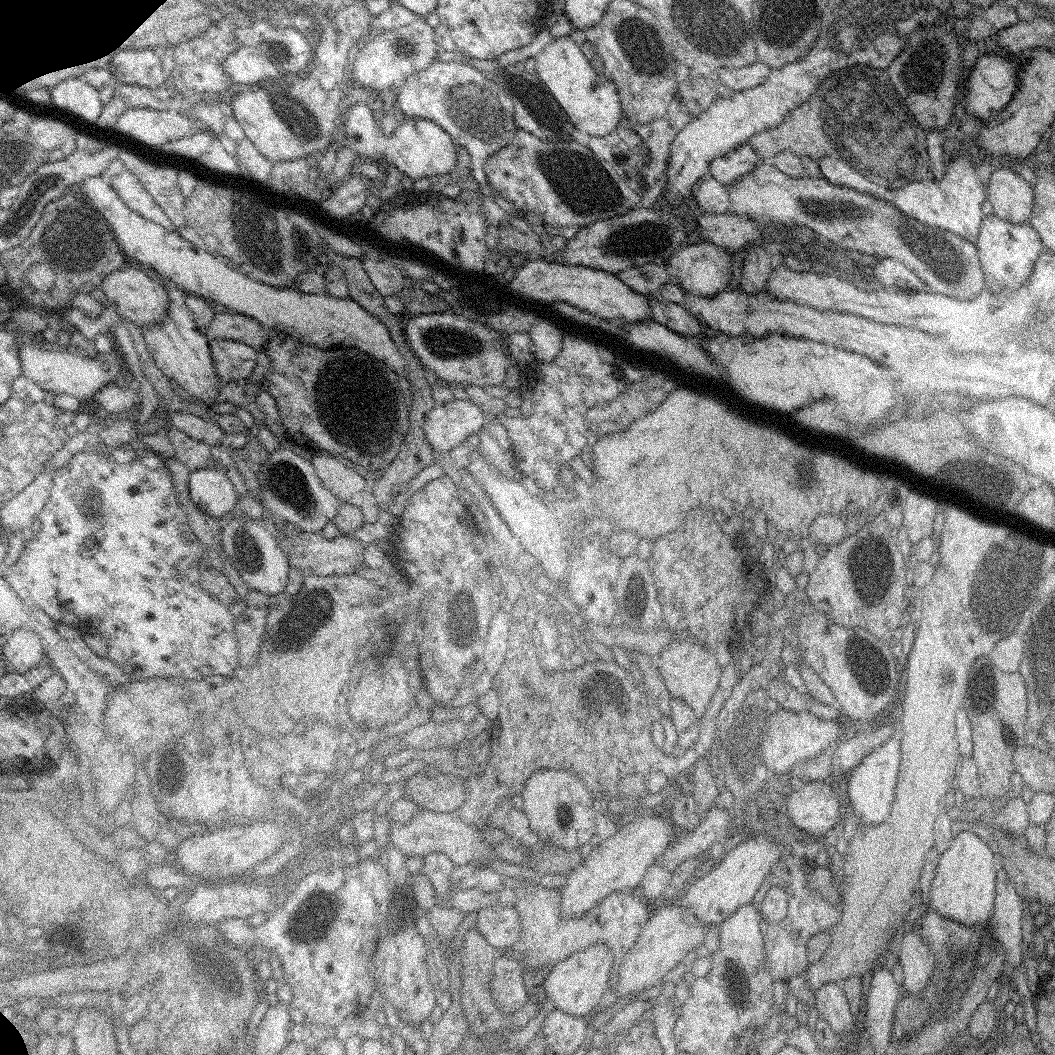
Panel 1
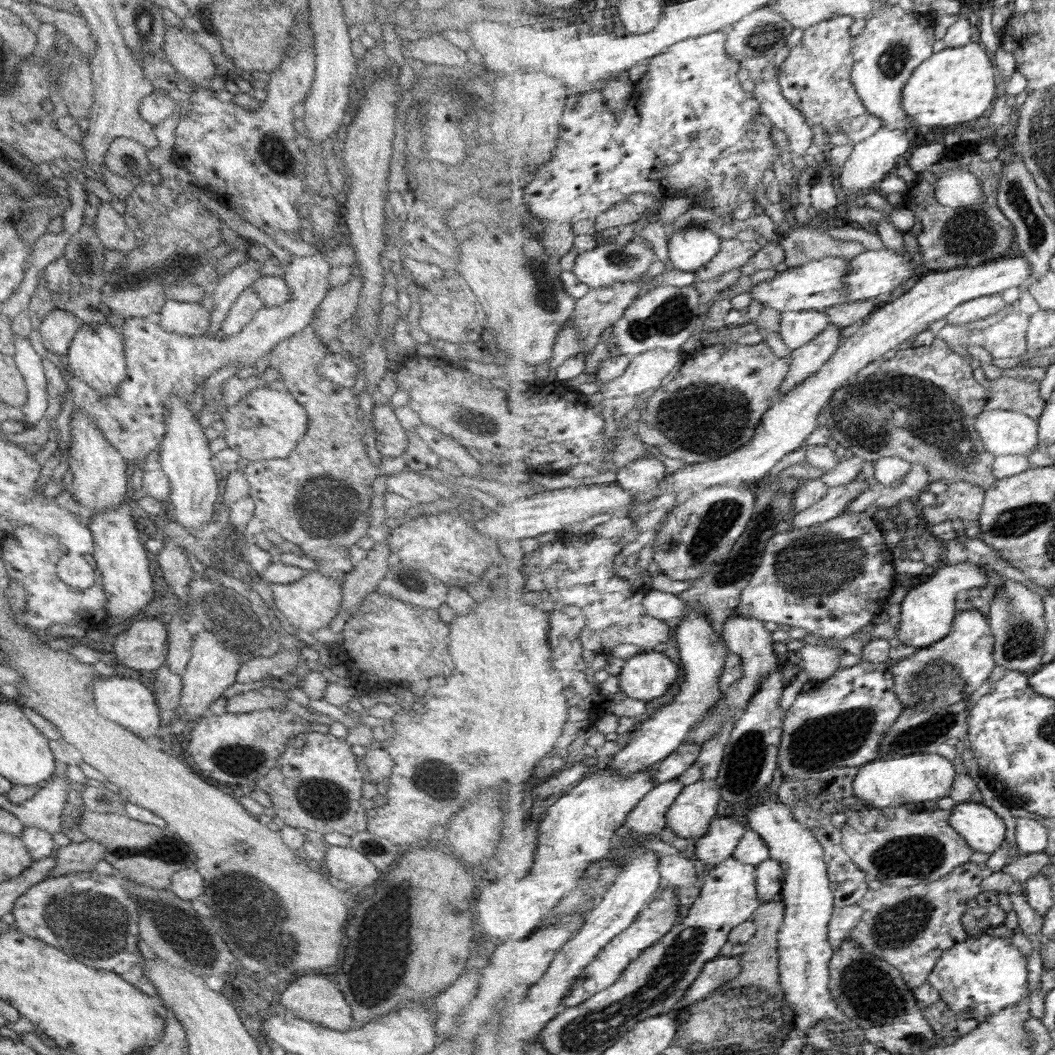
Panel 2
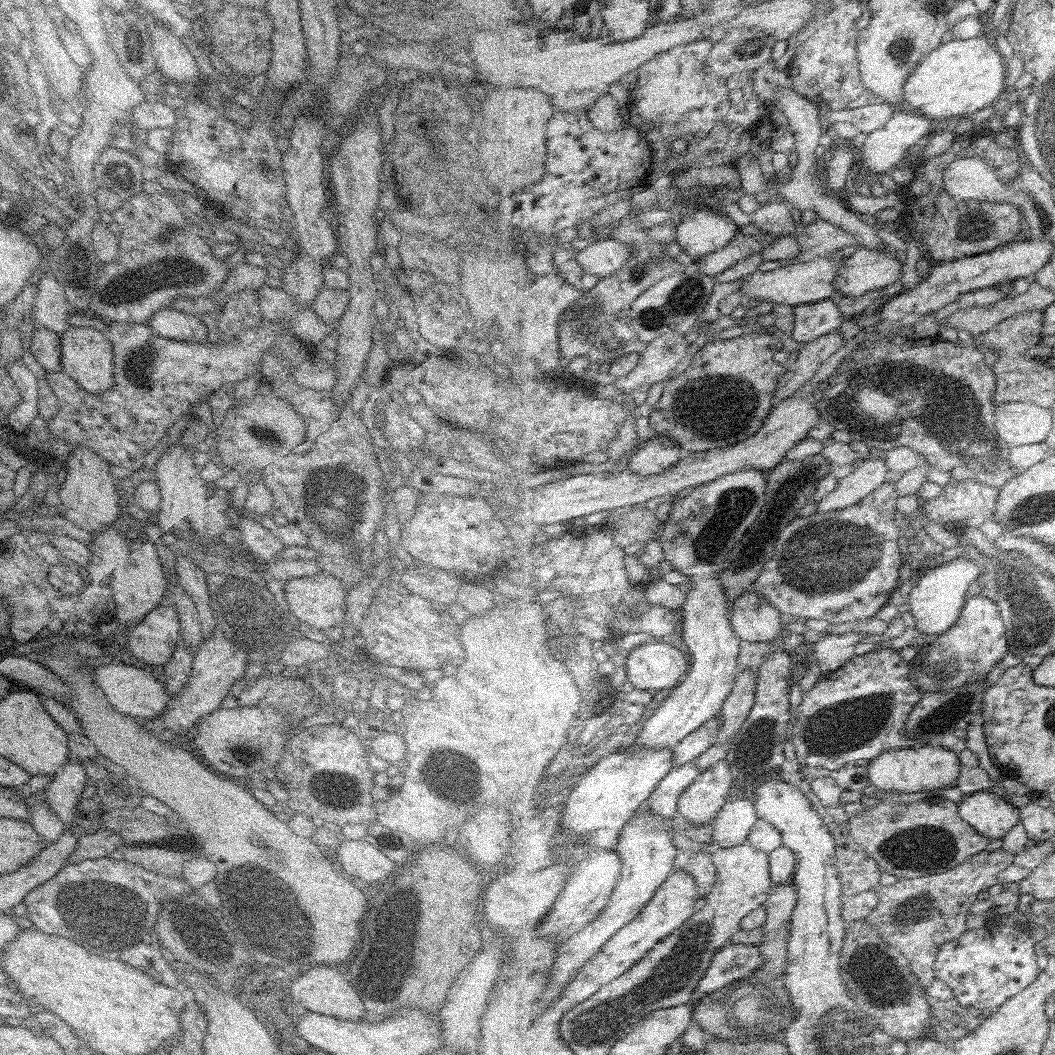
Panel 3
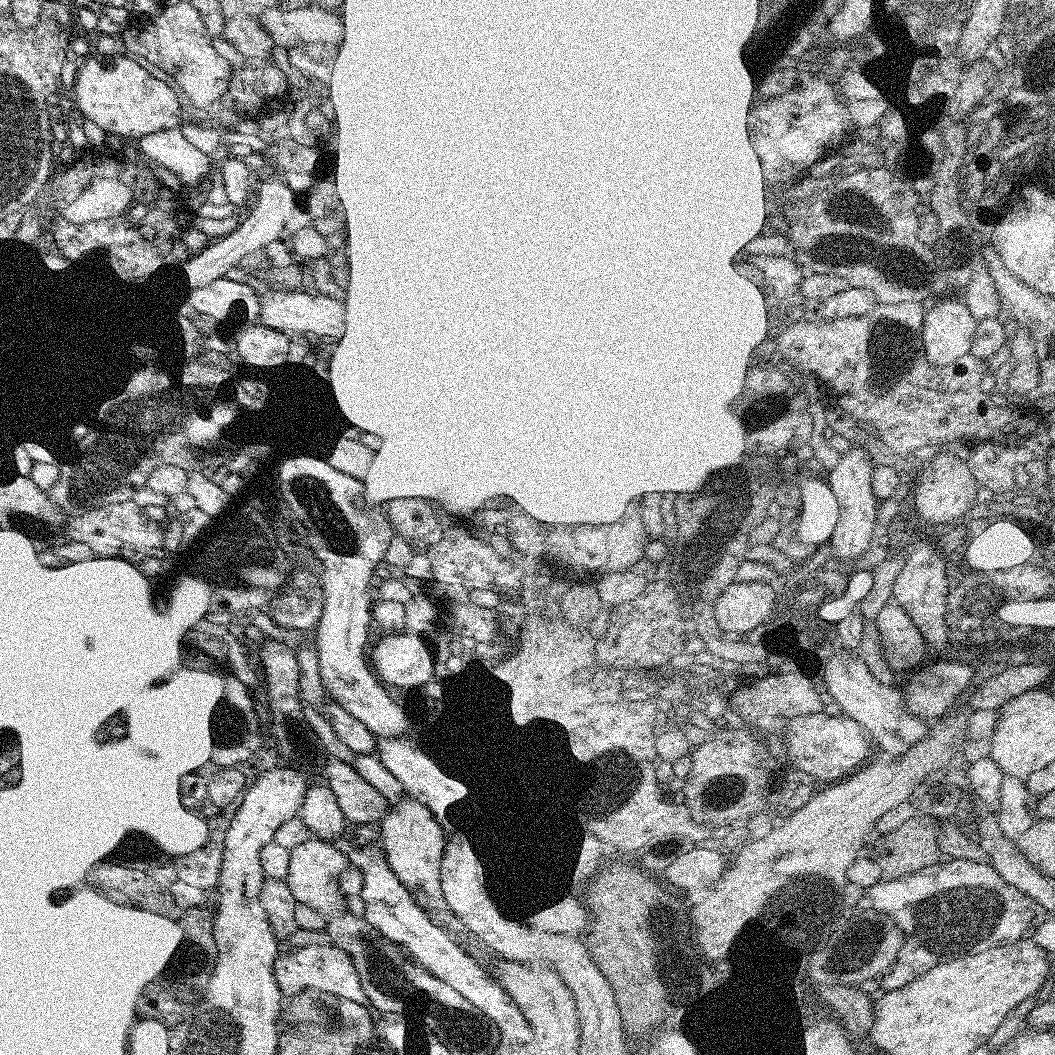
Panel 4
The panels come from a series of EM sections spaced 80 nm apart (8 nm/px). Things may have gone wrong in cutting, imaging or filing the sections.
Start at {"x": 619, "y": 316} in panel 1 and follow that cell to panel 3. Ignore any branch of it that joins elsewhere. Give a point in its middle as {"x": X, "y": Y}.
{"x": 755, "y": 619}

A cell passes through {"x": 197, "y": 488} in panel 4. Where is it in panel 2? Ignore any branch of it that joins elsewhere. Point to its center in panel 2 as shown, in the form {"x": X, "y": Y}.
{"x": 837, "y": 500}

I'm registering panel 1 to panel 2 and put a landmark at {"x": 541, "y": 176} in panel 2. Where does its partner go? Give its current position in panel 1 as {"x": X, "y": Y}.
{"x": 211, "y": 670}

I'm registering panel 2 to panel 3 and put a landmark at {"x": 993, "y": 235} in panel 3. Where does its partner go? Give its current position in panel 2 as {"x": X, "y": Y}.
{"x": 982, "y": 243}

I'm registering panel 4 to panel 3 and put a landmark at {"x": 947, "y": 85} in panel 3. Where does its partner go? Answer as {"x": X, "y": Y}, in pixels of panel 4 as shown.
{"x": 128, "y": 104}

